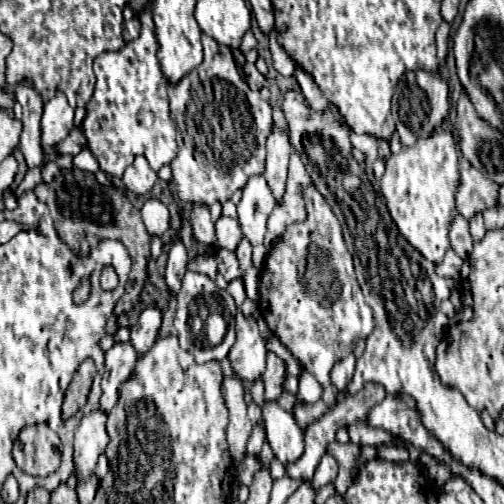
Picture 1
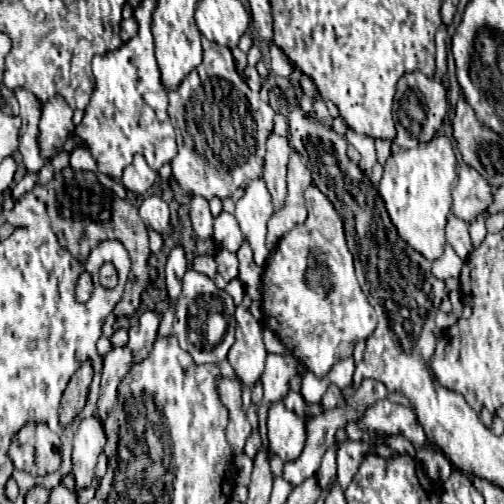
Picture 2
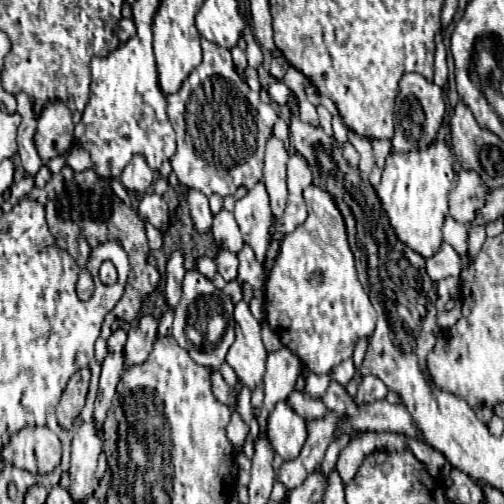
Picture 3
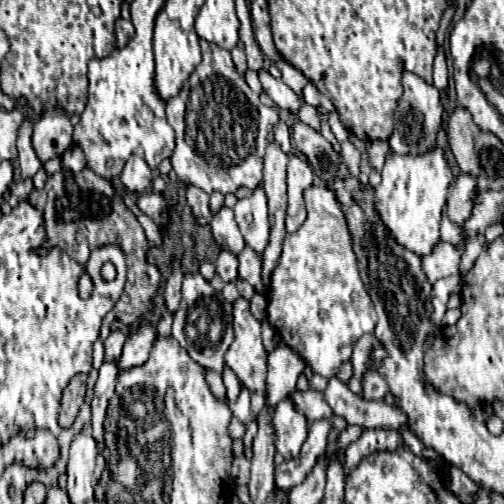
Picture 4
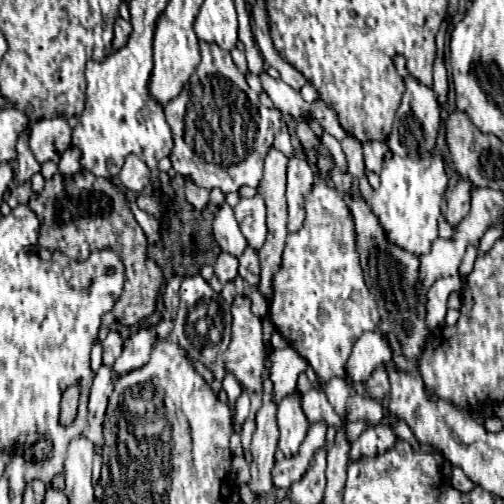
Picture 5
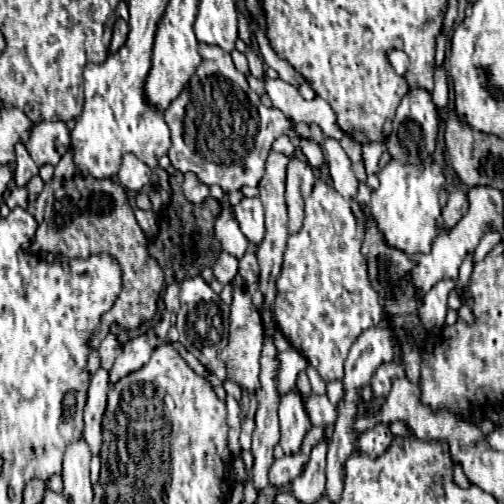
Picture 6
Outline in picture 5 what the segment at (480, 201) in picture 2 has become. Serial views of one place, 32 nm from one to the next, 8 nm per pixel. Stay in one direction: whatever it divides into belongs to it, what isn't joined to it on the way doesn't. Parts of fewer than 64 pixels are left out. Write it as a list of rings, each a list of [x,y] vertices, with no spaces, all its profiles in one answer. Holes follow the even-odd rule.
[[[460,178],[458,184],[454,186],[454,190],[448,192],[450,202],[446,204],[444,216],[446,216],[446,222],[450,226],[456,226],[468,214],[468,210],[470,210],[470,190],[472,190],[472,184],[468,180]]]

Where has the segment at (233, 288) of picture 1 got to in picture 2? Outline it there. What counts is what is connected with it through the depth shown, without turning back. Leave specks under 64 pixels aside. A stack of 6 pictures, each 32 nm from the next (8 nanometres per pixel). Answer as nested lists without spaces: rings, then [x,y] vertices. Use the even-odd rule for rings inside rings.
[[[232,280],[224,290],[234,298],[234,302],[236,302],[236,304],[240,304],[240,302],[242,302],[242,298],[244,298],[244,286],[242,286],[242,282],[240,282],[240,280]]]

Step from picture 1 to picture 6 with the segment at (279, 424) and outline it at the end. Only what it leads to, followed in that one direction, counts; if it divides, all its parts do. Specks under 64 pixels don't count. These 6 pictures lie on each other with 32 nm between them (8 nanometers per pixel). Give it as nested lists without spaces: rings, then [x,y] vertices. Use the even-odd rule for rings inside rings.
[[[286,392],[280,400],[280,446],[286,456],[298,454],[302,440],[312,428],[300,392]]]

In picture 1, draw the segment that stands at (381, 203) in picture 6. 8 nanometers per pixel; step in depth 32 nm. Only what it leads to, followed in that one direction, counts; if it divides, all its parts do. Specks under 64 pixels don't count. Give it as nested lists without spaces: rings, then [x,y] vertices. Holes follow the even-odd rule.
[[[434,130],[430,138],[420,138],[416,146],[404,148],[398,154],[392,154],[386,160],[386,170],[380,180],[380,190],[382,196],[386,198],[388,212],[398,226],[398,232],[430,262],[440,262],[450,248],[448,242],[448,226],[450,226],[450,216],[454,216],[454,192],[460,180],[458,172],[458,146],[456,140],[450,132],[446,130]]]

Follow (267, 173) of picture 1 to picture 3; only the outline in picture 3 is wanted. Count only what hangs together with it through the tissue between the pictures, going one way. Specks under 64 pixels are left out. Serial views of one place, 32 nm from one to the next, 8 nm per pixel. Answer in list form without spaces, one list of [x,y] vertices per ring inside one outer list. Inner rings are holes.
[[[278,138],[268,140],[266,144],[266,160],[264,160],[264,186],[270,196],[272,218],[278,220],[286,208],[286,162],[288,152]]]

